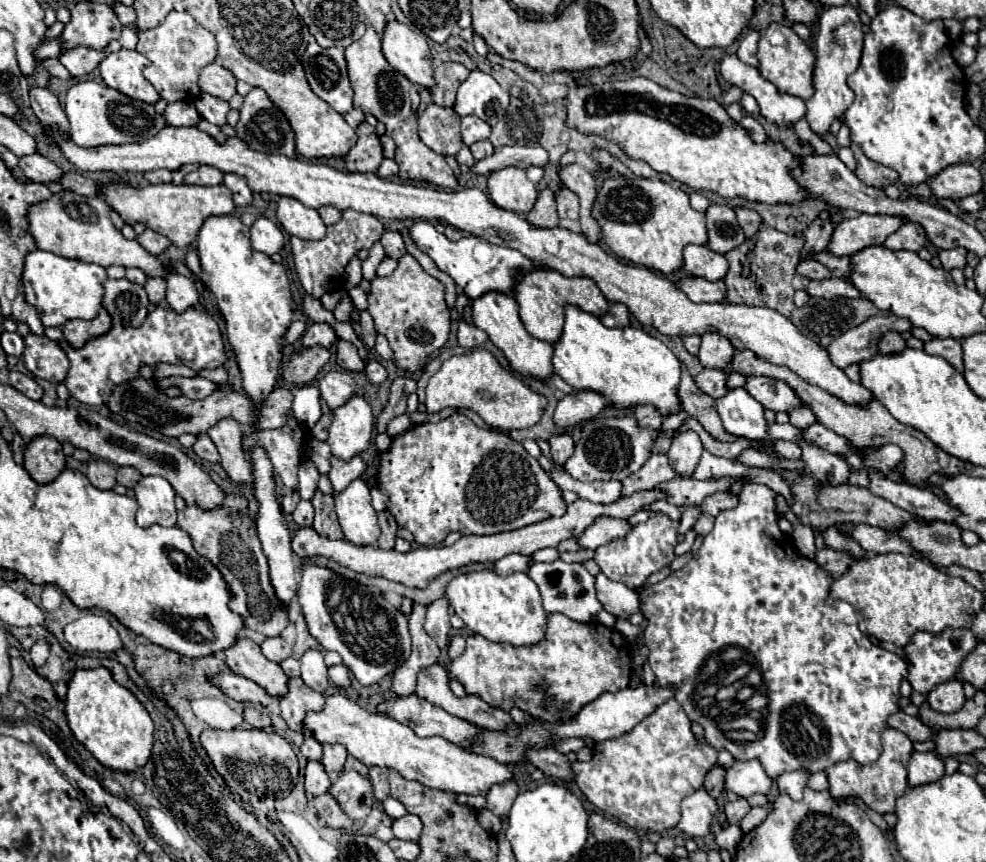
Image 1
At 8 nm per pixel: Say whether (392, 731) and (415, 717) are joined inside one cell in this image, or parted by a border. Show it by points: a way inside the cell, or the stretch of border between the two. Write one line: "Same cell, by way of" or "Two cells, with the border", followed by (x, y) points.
Two cells, with the border (379, 713), (386, 714), (397, 722), (402, 722), (405, 726), (410, 726), (411, 730), (414, 730), (415, 734), (418, 734), (421, 738), (436, 736)

